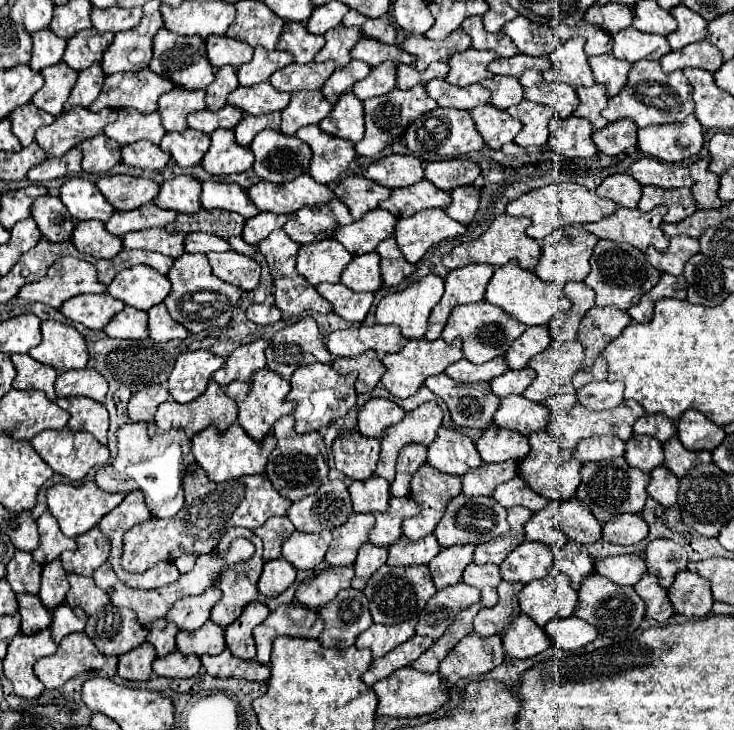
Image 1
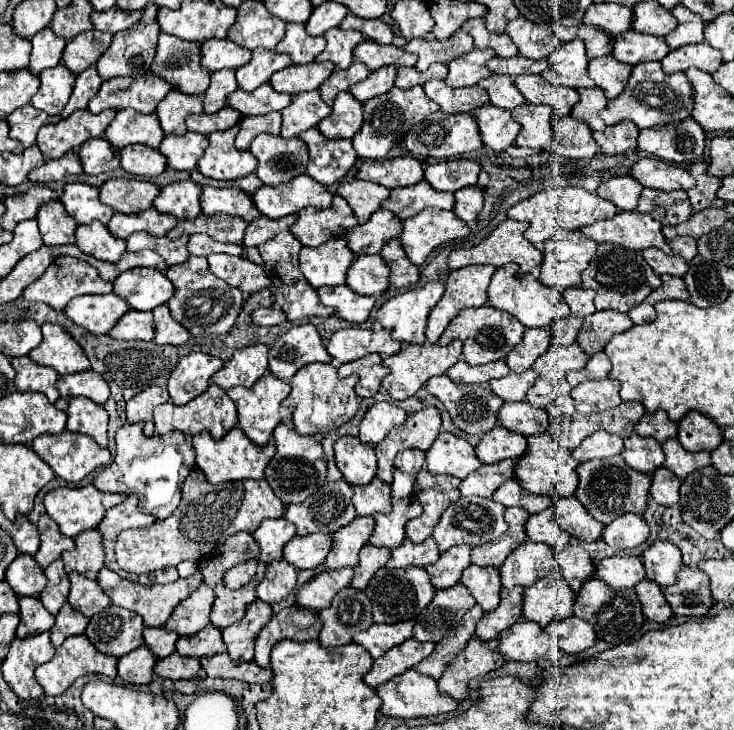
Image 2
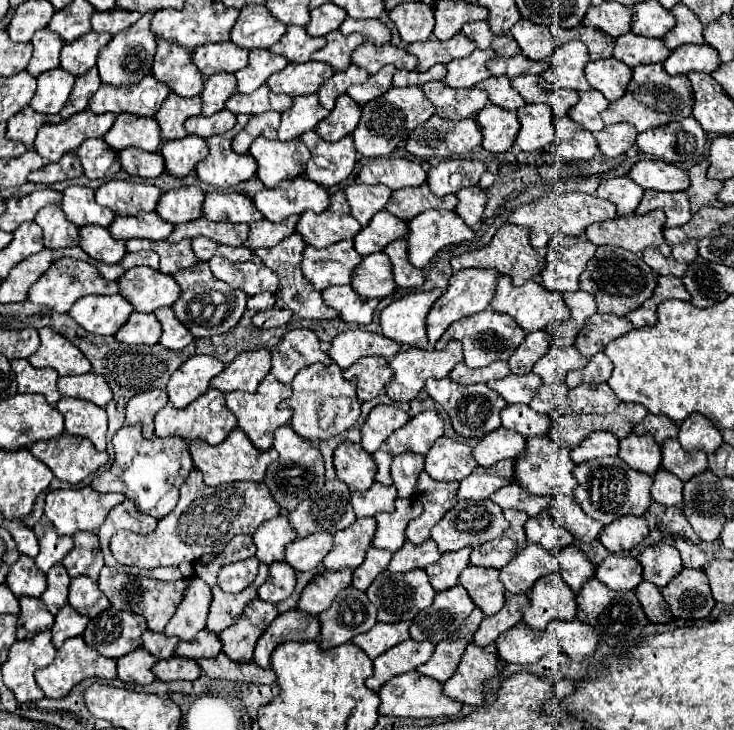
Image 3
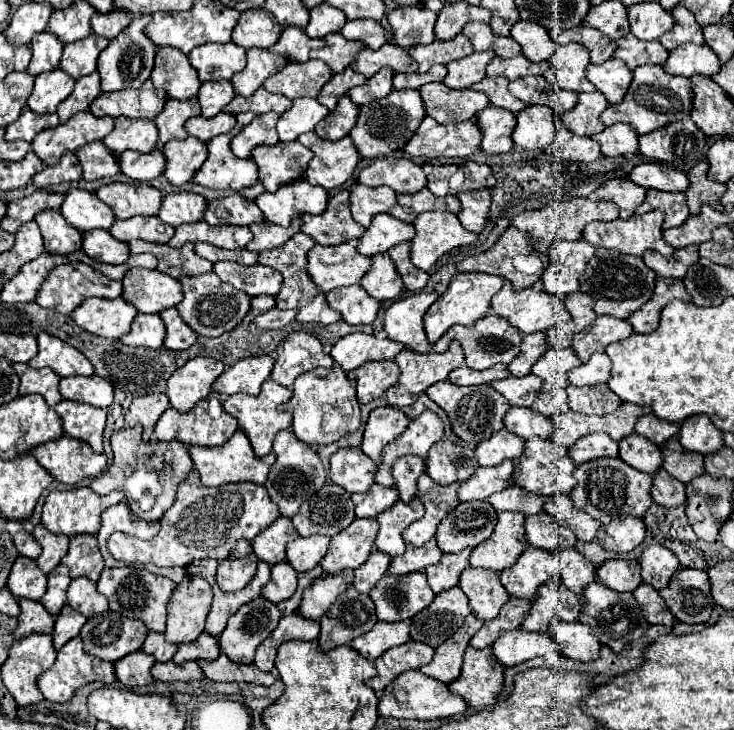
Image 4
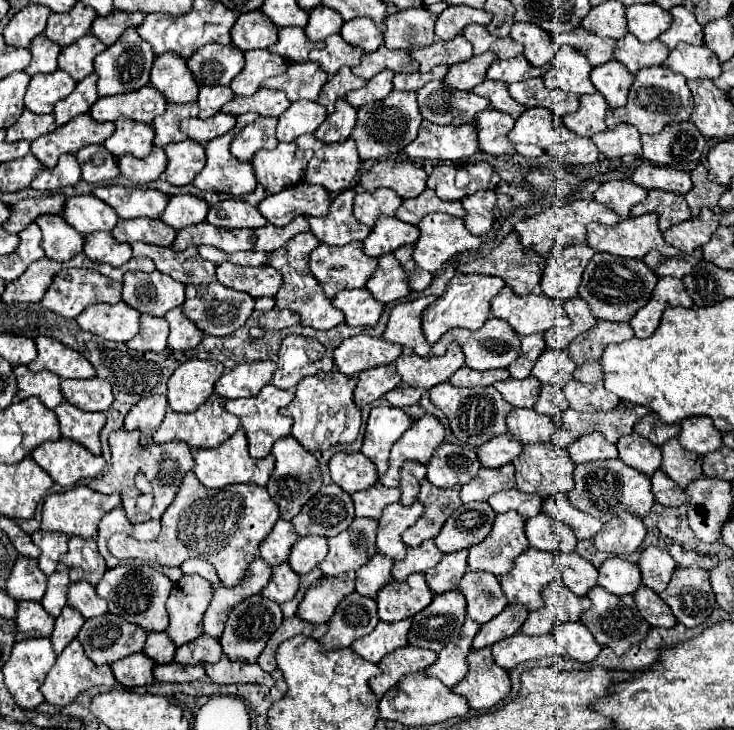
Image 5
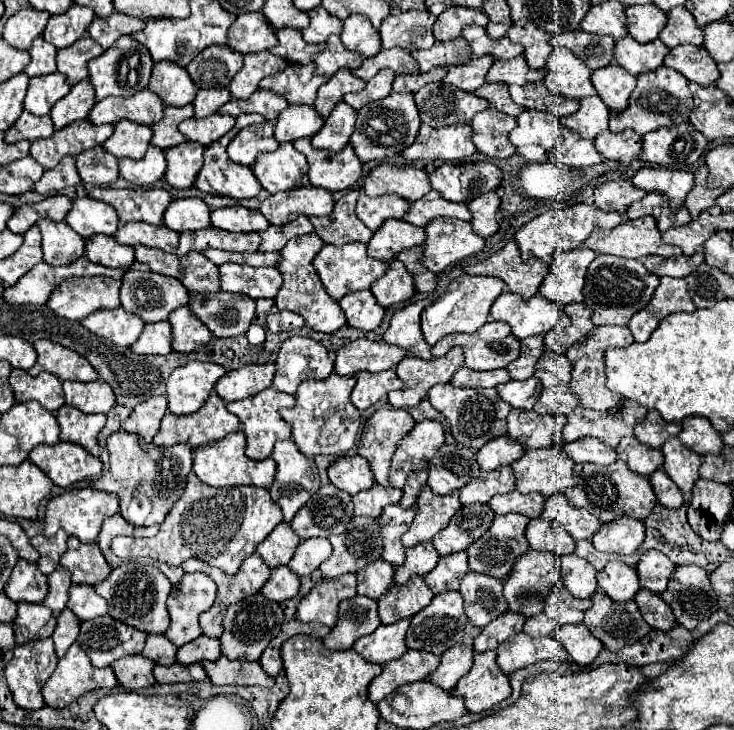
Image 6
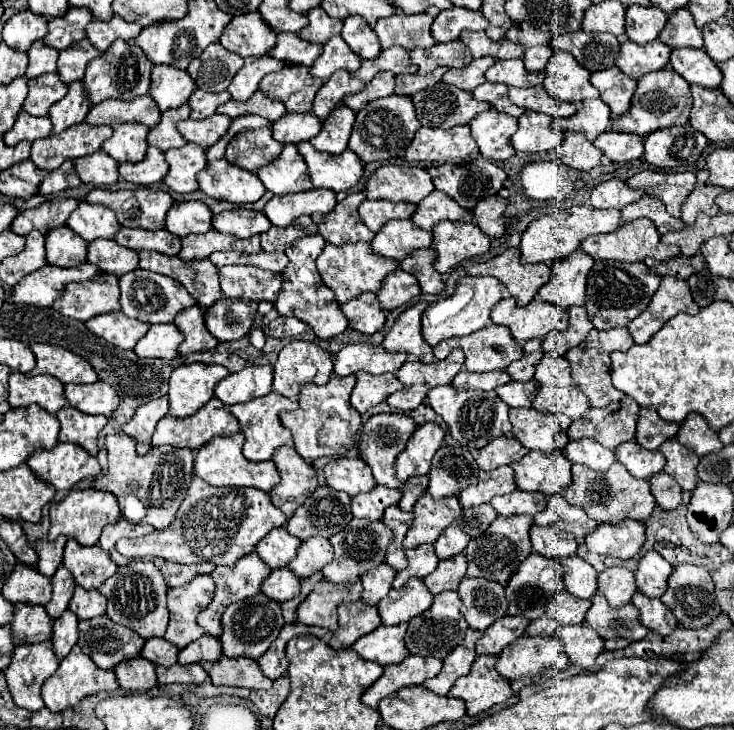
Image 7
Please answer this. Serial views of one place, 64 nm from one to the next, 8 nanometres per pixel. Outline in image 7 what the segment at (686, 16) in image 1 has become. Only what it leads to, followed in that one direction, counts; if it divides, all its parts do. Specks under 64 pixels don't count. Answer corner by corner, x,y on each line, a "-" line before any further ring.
678,8
668,16
668,22
660,32
660,40
670,48
682,48
682,46
700,48
702,32
700,28
696,28
692,14
686,8

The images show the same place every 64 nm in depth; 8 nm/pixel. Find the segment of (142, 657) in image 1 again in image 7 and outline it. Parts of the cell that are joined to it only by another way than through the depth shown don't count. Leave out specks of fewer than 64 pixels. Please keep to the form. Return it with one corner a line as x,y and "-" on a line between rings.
142,656
116,664
114,672
116,672
120,688
126,690
126,692
150,690
152,686
156,686
154,664
148,662
148,660
144,660

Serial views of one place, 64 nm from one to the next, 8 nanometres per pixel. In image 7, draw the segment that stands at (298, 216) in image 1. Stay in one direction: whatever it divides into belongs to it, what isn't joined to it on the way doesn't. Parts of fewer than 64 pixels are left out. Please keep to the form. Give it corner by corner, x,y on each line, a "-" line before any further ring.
354,192
342,198
328,216
314,214
312,220
318,226
318,234
322,234
326,242
332,242
336,246
360,240
370,242
374,238
374,232
366,228
358,216
358,204
364,198
366,198
364,192

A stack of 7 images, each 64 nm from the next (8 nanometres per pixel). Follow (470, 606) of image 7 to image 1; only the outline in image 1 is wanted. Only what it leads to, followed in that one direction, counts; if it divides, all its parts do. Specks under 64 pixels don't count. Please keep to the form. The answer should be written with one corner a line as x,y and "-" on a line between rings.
468,564
462,580
480,590
480,604
482,606
490,608
498,602
496,588
502,582
502,576
500,576
500,568
496,564
484,564
484,566

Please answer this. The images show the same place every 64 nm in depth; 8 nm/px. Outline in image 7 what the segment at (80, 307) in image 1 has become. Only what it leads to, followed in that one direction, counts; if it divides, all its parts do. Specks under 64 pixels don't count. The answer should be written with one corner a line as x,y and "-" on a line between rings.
120,310
88,320
86,328
90,328
96,336
104,338
106,342
124,350
132,350
136,342
148,332
148,324
140,320
132,320
124,316

